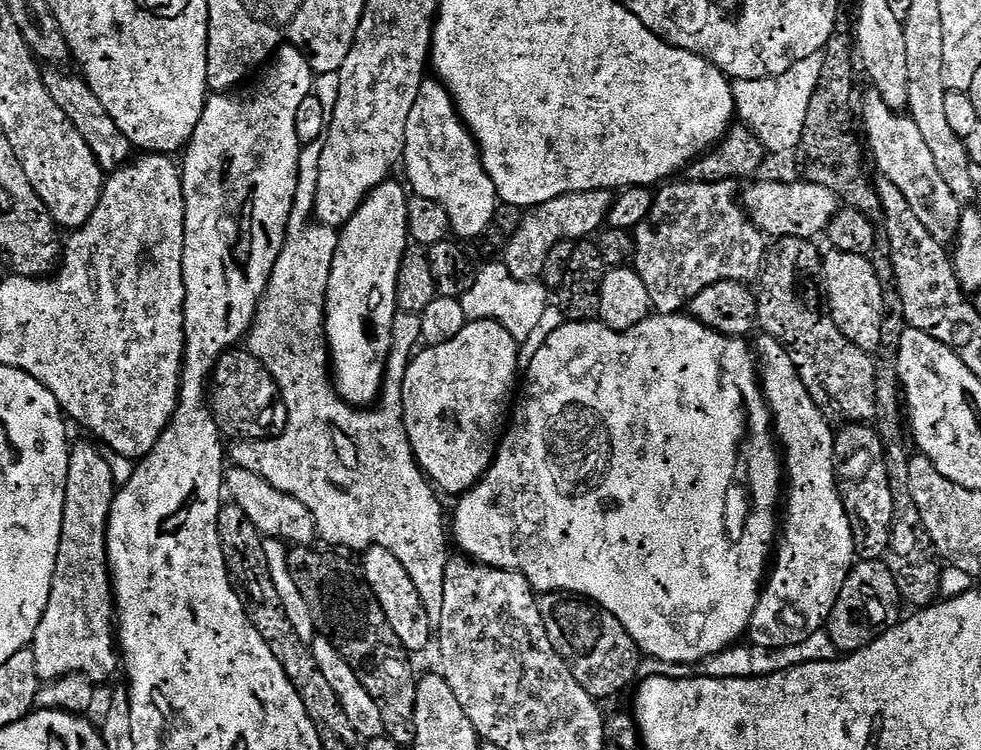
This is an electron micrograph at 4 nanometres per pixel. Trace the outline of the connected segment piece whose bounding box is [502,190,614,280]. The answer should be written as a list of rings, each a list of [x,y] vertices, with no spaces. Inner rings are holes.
[[[608,190],[598,192],[567,192],[565,196],[542,202],[535,208],[527,209],[516,228],[516,233],[508,240],[504,248],[502,262],[509,272],[520,280],[534,280],[543,277],[546,258],[554,246],[563,240],[577,242],[599,233],[605,227],[608,207],[614,199]],[[593,232],[593,234],[591,233]]]

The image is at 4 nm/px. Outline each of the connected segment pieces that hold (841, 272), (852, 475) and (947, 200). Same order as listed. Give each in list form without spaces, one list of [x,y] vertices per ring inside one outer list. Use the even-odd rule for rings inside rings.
[[[863,255],[847,257],[849,268],[825,261],[824,280],[827,286],[828,305],[838,330],[862,350],[875,353],[882,342],[883,292],[872,262]]]
[[[848,422],[843,425],[844,429],[836,432],[836,481],[840,487],[840,497],[846,506],[846,514],[852,521],[852,533],[856,543],[857,553],[863,559],[877,560],[889,551],[893,538],[893,529],[888,527],[893,523],[894,498],[891,497],[890,478],[887,474],[887,456],[884,453],[883,440],[879,431],[868,422]]]
[[[869,92],[864,100],[864,112],[862,108],[862,126],[863,129],[864,126],[866,128],[864,132],[871,155],[873,152],[877,164],[884,171],[881,173],[902,190],[918,218],[922,218],[924,225],[937,238],[944,238],[946,234],[955,235],[960,227],[964,208],[954,190],[948,186],[946,178],[940,174],[934,154],[930,154],[930,146],[926,146],[926,138],[922,138],[922,130],[918,130],[911,115],[892,108],[879,92]]]

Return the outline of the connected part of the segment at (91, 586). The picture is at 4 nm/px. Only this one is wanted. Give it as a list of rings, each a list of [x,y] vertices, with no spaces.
[[[73,443],[68,453],[58,562],[54,566],[50,602],[46,602],[46,610],[30,645],[36,673],[42,682],[77,674],[93,682],[108,682],[116,668],[118,672],[113,580],[109,575],[107,554],[108,519],[118,485],[109,457],[103,456],[95,448],[97,445],[92,444]]]

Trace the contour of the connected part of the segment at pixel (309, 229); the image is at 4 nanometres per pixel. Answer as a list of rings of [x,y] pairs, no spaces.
[[[316,142],[315,144],[305,143],[303,145],[300,154],[300,177],[298,178],[298,186],[296,187],[296,193],[294,194],[294,206],[292,207],[290,218],[288,219],[288,233],[284,239],[282,254],[274,266],[272,277],[268,279],[268,288],[264,291],[264,296],[256,308],[256,319],[246,337],[247,351],[251,352],[253,356],[258,357],[258,359],[266,366],[266,370],[272,372],[272,377],[276,380],[280,402],[281,405],[283,406],[284,404],[286,408],[288,422],[283,428],[282,434],[278,435],[276,438],[264,438],[262,440],[248,440],[252,438],[246,438],[243,439],[246,441],[234,445],[233,448],[231,446],[230,458],[237,467],[258,473],[260,476],[266,478],[275,489],[282,490],[283,493],[288,493],[291,496],[298,498],[299,501],[301,498],[324,498],[326,502],[328,502],[330,498],[332,498],[332,500],[338,500],[338,502],[334,502],[334,504],[336,504],[334,514],[326,512],[326,518],[324,518],[326,524],[330,524],[330,520],[332,520],[332,516],[334,516],[334,526],[332,526],[332,528],[324,528],[323,534],[326,534],[326,536],[322,542],[328,544],[331,538],[334,538],[334,546],[336,546],[336,538],[338,538],[338,546],[343,546],[344,548],[348,547],[352,550],[357,550],[357,552],[363,552],[365,549],[371,548],[373,544],[382,545],[382,547],[389,549],[394,556],[402,562],[404,567],[406,567],[411,580],[418,586],[418,592],[422,598],[423,605],[426,606],[427,616],[430,618],[432,624],[436,626],[439,625],[442,616],[443,595],[445,593],[445,572],[450,559],[450,551],[448,552],[449,541],[446,537],[446,520],[443,520],[444,508],[440,505],[439,500],[441,497],[438,495],[437,489],[431,484],[431,481],[424,475],[422,467],[417,463],[416,456],[412,453],[408,432],[405,430],[404,393],[402,391],[402,380],[399,372],[400,368],[399,366],[397,368],[397,366],[394,365],[394,362],[387,365],[387,372],[384,377],[384,387],[378,397],[378,405],[380,404],[380,408],[353,406],[347,400],[343,399],[339,391],[334,387],[334,376],[330,371],[330,353],[324,335],[323,306],[324,298],[328,294],[332,259],[336,253],[336,247],[338,246],[340,238],[337,229],[333,227],[333,225],[320,223],[314,215],[316,211],[316,187],[318,186],[318,174],[320,173],[320,149],[321,145]]]

